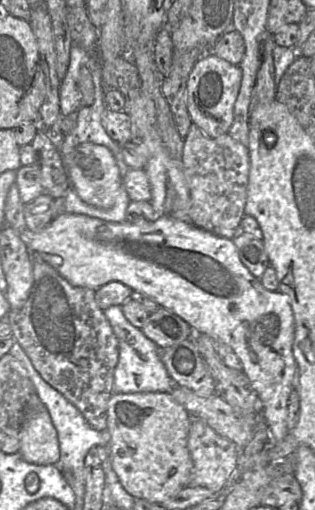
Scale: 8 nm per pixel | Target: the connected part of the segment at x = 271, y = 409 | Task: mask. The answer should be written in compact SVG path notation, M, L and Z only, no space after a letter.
M66 211L59 213L41 231L26 232L24 238L31 258L41 259L52 266L71 285L97 290L112 281L122 282L179 316L194 332L208 335L230 346L242 363L242 371L257 392L260 410L273 441L285 438L289 432L289 396L297 369L293 354L293 311L287 295L267 290L260 279L245 267L232 239L200 229L188 219L162 216L152 222L113 223Z

